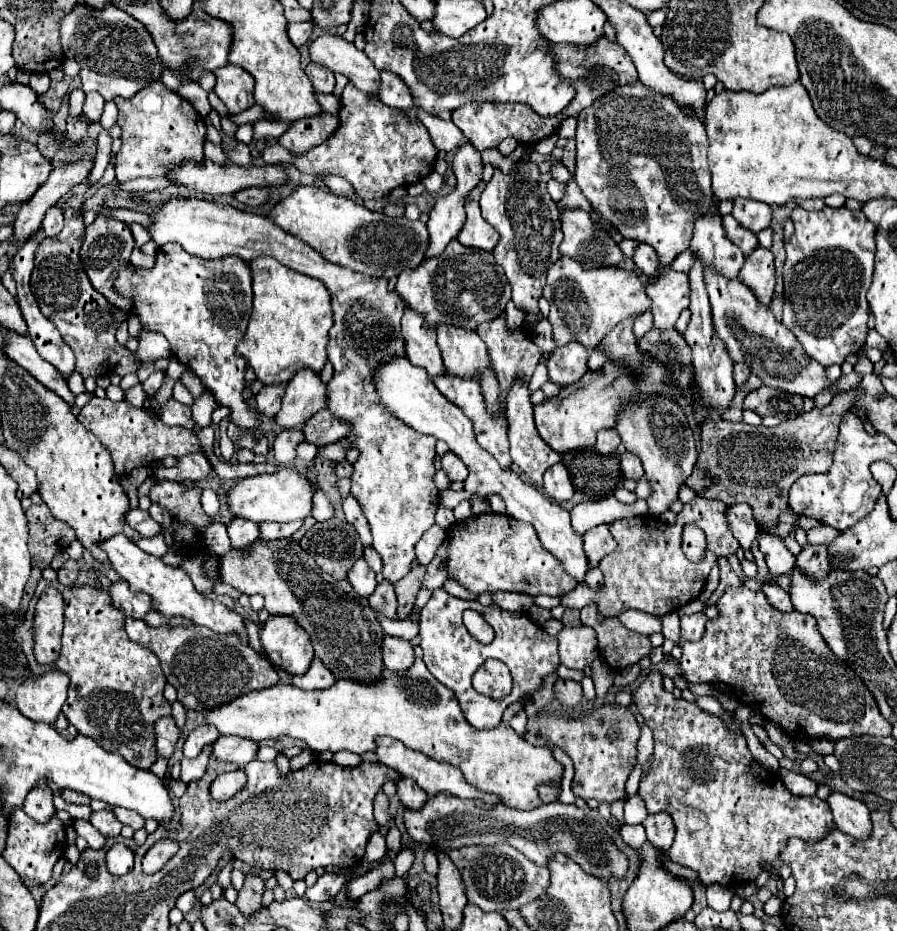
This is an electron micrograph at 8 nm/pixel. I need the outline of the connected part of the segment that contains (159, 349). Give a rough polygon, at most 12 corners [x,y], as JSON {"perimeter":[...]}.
{"perimeter":[[142,331],[140,361],[170,357],[162,333]]}

